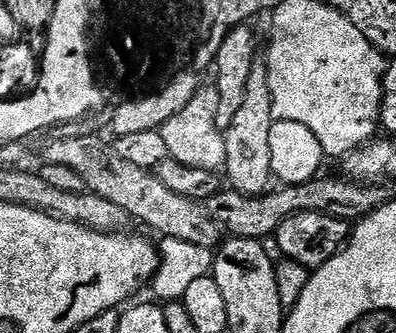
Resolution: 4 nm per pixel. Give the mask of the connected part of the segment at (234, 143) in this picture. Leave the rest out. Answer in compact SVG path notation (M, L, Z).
M257 62L252 68L250 79L246 82L246 94L242 106L228 128L223 129L226 142L226 162L222 172L233 189L243 196L263 196L273 183L272 163L270 162L270 130L272 119L272 99L268 85L267 63Z

